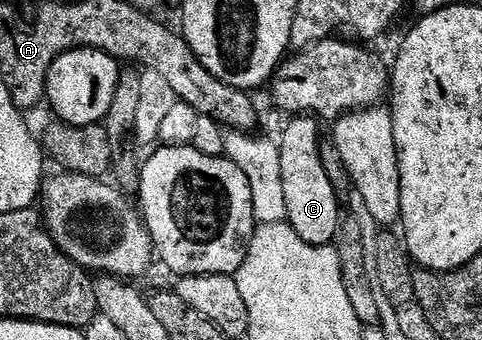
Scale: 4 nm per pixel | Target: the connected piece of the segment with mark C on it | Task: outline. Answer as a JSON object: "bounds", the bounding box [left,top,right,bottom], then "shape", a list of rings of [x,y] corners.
{"bounds":[278,115,341,245],"shape":[[[295,115],[290,118],[291,121],[287,125],[287,130],[283,133],[283,141],[280,140],[278,142],[279,154],[281,155],[281,183],[285,187],[285,191],[283,192],[281,198],[281,204],[287,208],[287,217],[285,216],[286,224],[291,225],[293,227],[293,231],[297,231],[297,235],[301,235],[301,239],[305,239],[305,243],[309,243],[310,245],[330,245],[332,242],[336,240],[339,236],[339,227],[341,224],[341,216],[339,217],[339,203],[341,207],[341,197],[339,201],[339,197],[335,194],[335,185],[331,182],[331,177],[327,174],[327,169],[323,166],[323,161],[319,158],[319,125],[320,122],[316,120],[314,116],[311,115]]]}

